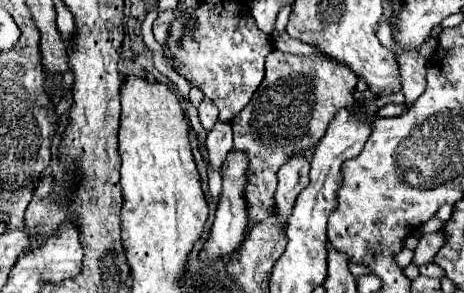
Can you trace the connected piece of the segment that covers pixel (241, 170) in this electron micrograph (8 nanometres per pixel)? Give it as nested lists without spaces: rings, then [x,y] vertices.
[[[230,150],[222,168],[222,192],[220,192],[220,204],[216,210],[216,220],[212,224],[210,230],[210,238],[204,244],[202,256],[204,258],[218,258],[218,256],[228,256],[236,250],[236,246],[242,244],[244,234],[246,234],[246,226],[248,226],[248,212],[244,206],[244,186],[248,180],[248,158],[244,158],[244,154],[240,154],[240,150]]]

